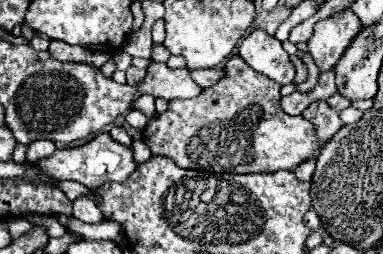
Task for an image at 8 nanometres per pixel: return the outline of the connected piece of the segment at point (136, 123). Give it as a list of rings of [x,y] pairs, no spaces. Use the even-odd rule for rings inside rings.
[[[138,109],[128,111],[128,113],[126,113],[126,121],[128,121],[134,129],[144,129],[144,127],[148,125],[148,117],[146,117],[142,111],[138,111]]]

